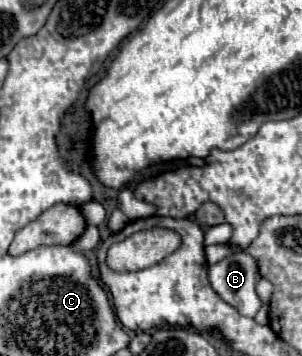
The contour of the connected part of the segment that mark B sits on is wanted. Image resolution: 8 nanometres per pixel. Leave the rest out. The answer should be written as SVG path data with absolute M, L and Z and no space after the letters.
M232 252L224 260L210 264L208 278L214 292L242 316L252 318L260 310L262 300L256 294L260 272L256 260L248 256L248 252Z

